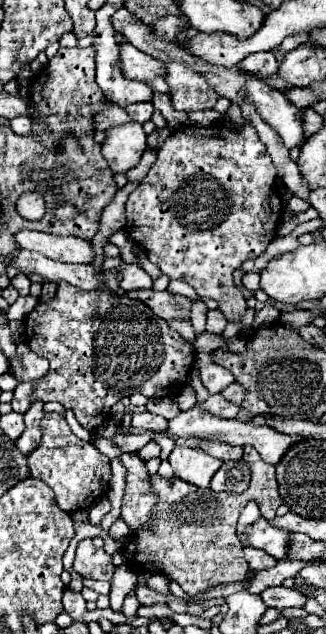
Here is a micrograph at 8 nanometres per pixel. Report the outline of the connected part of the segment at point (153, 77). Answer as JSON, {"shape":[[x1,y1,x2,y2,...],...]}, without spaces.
{"shape":[[130,42,120,44,120,70,128,80,146,82,158,92,170,92,166,90,162,78,162,66,158,66,158,60,130,46]]}

